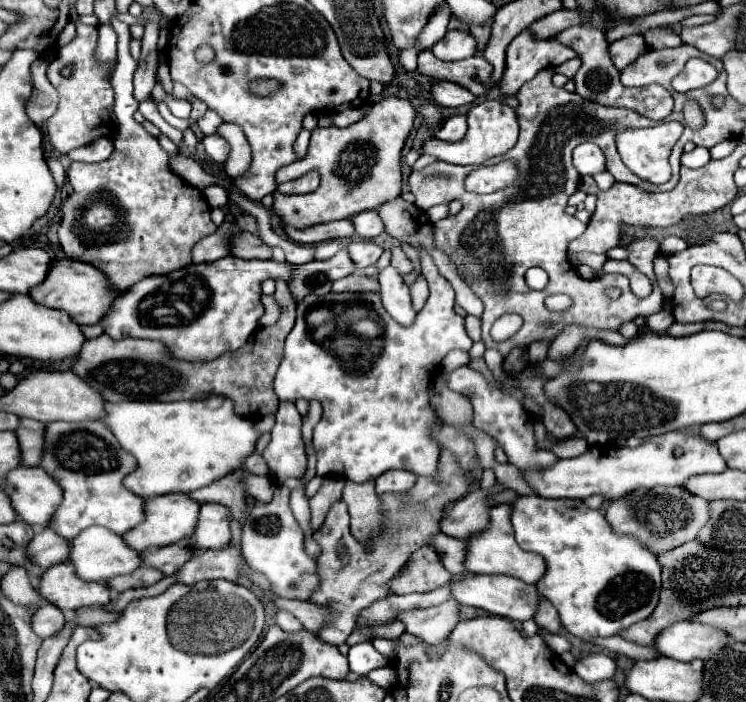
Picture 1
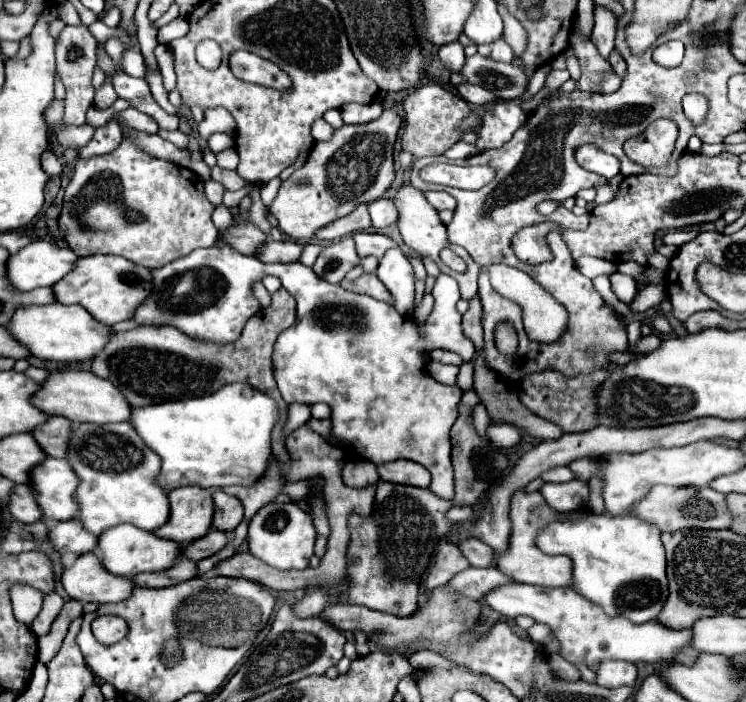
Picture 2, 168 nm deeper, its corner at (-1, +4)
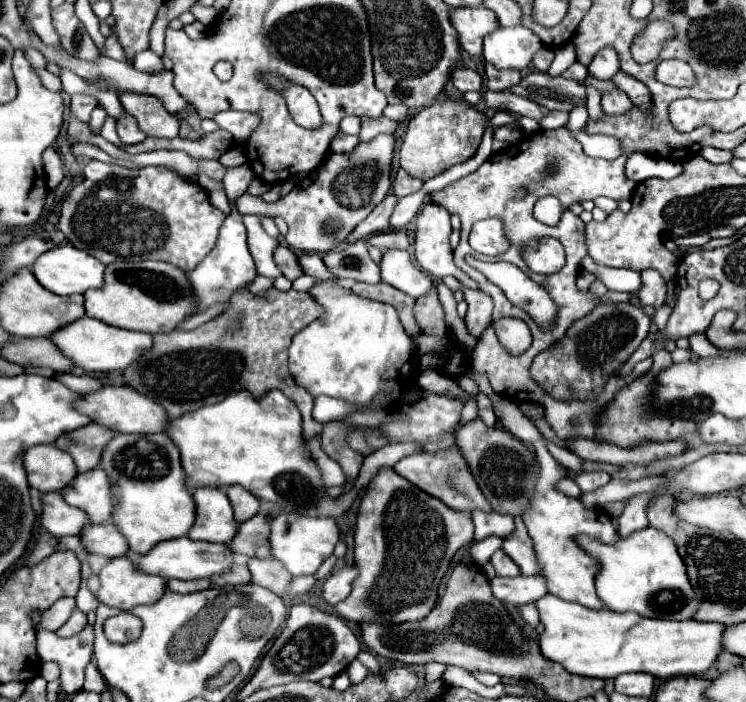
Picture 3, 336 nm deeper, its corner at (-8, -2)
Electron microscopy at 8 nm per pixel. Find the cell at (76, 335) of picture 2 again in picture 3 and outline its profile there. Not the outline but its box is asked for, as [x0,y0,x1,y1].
[49,315,151,373]

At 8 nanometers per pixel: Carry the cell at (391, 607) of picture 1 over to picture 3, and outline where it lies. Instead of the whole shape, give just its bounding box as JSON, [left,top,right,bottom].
[489,575,547,607]

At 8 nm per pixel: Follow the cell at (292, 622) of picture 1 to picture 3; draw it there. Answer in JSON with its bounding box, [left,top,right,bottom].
[321,565,357,607]

